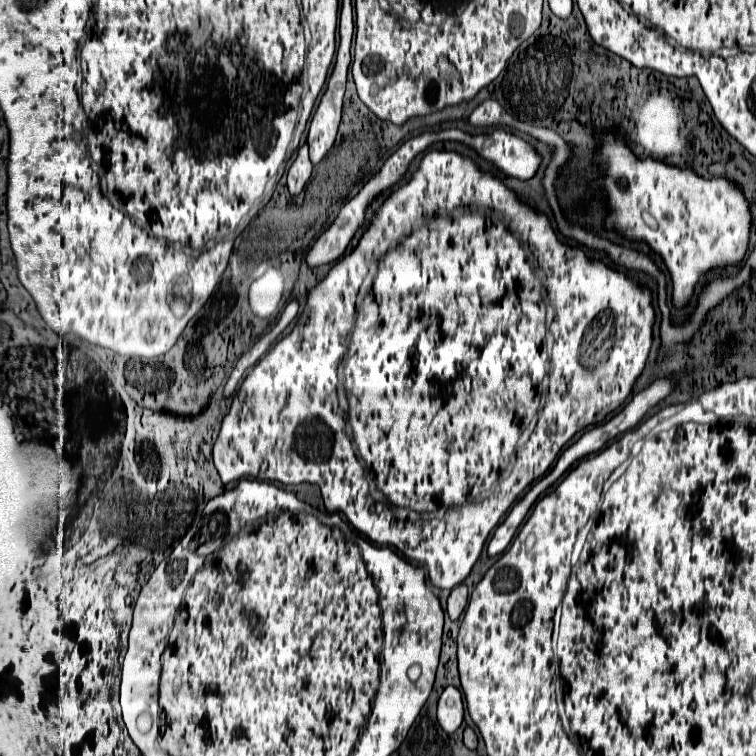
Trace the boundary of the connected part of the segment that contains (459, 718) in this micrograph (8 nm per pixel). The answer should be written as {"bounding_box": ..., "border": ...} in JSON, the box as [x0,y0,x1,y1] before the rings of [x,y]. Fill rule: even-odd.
{"bounding_box":[438,686,464,734],"border":[[[446,686],[438,700],[438,722],[444,732],[452,734],[464,722],[464,702],[462,692],[456,686]]]}

